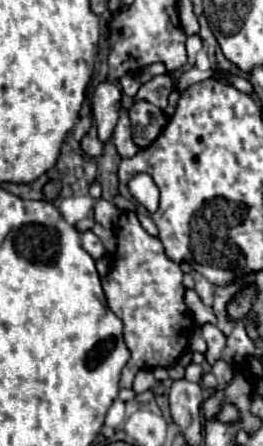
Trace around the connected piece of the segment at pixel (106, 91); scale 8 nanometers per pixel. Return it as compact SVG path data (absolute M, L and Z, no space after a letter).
M99 83L93 93L93 117L99 127L99 139L107 143L113 137L115 125L119 121L119 109L121 109L121 89L111 83Z

